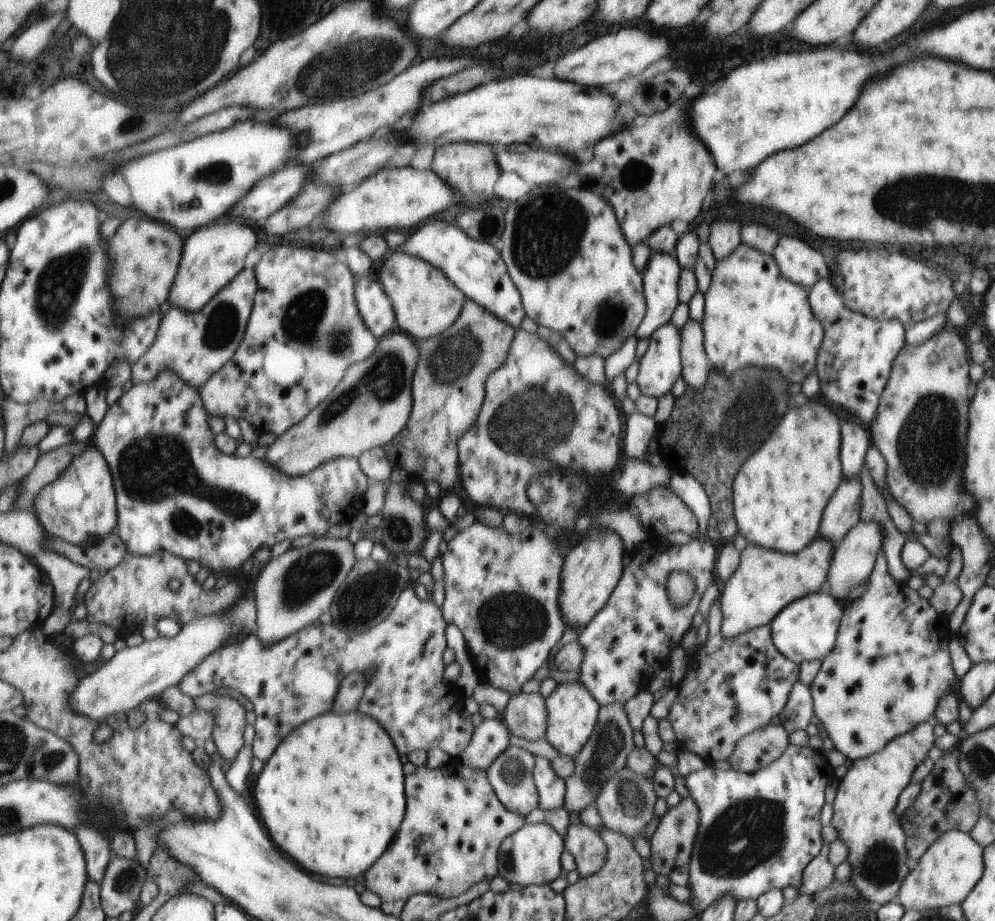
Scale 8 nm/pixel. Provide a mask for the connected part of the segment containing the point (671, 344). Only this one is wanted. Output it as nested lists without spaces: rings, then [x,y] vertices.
[[[668,321],[649,336],[645,354],[639,361],[636,382],[641,394],[658,398],[671,390],[681,376],[681,338]]]

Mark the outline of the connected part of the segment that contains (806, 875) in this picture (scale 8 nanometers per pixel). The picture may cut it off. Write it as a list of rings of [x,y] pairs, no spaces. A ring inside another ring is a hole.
[[[828,844],[823,847],[824,850],[821,850],[820,854],[806,865],[802,875],[801,888],[798,889],[798,894],[812,894],[813,892],[826,888],[835,881],[835,866],[828,861]]]

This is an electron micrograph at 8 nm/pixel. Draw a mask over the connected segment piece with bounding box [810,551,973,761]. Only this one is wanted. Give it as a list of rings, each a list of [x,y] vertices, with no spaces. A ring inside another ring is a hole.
[[[883,551],[877,556],[875,567],[868,578],[868,588],[866,592],[852,604],[843,609],[843,615],[839,626],[839,631],[834,643],[834,648],[830,654],[827,654],[822,662],[818,674],[811,682],[811,695],[813,698],[813,714],[815,714],[821,721],[821,725],[824,728],[823,734],[827,735],[833,742],[835,749],[843,753],[846,758],[855,761],[862,757],[879,751],[886,743],[890,742],[893,738],[907,733],[912,730],[917,724],[931,721],[934,716],[934,711],[938,706],[939,700],[944,694],[952,691],[957,694],[959,700],[959,718],[960,722],[966,724],[971,718],[972,710],[963,702],[959,694],[959,682],[960,679],[956,676],[949,653],[949,644],[954,636],[955,632],[950,630],[948,622],[941,617],[941,614],[936,612],[936,609],[931,605],[928,599],[920,597],[918,591],[912,590],[908,584],[900,584],[900,581],[896,581],[894,577],[888,573],[886,566],[886,558]]]

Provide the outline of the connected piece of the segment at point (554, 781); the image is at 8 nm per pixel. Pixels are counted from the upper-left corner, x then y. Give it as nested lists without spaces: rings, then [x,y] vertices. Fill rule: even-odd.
[[[535,756],[533,779],[539,794],[539,807],[550,810],[565,806],[567,791],[565,779],[560,778],[552,768],[551,760]]]

